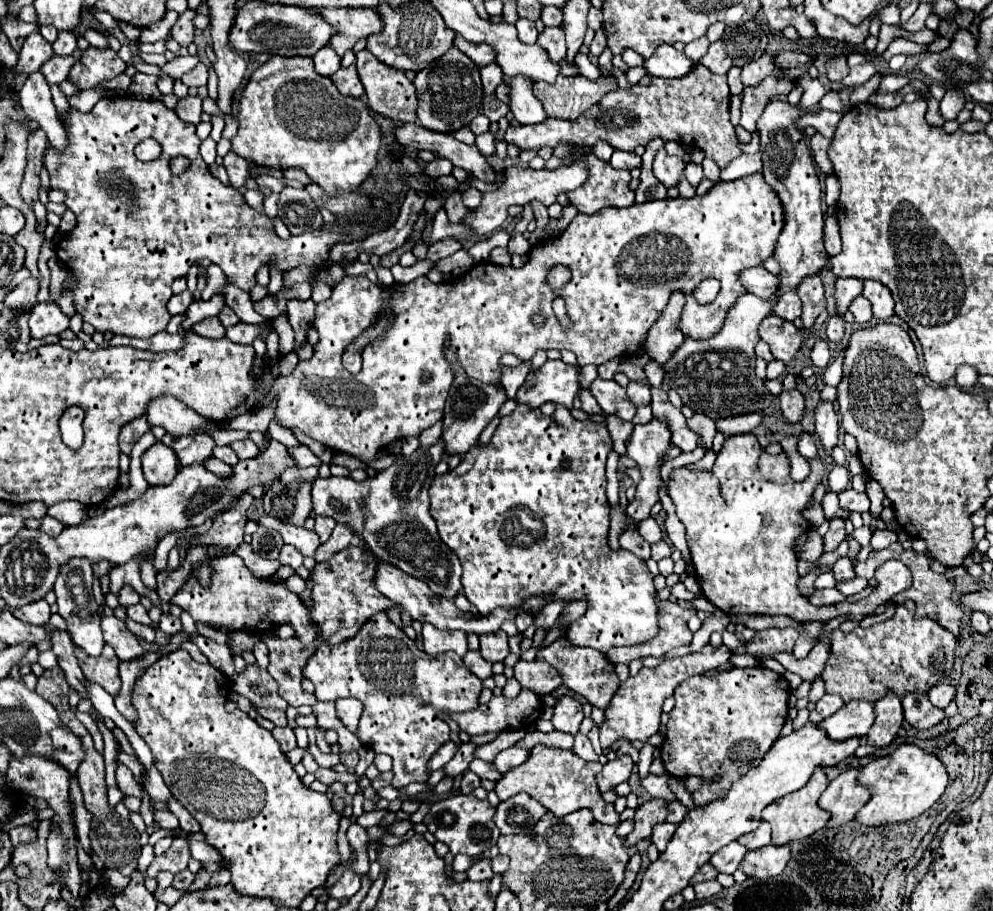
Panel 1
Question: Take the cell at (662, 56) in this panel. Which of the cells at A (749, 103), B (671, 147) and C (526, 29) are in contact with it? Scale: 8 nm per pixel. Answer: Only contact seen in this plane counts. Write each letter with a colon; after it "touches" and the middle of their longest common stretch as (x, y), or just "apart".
A: apart
B: apart
C: apart

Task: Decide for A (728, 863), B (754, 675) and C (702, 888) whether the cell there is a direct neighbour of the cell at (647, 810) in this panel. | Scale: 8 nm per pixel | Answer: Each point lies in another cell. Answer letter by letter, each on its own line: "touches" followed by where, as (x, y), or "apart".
A: apart
B: apart
C: apart

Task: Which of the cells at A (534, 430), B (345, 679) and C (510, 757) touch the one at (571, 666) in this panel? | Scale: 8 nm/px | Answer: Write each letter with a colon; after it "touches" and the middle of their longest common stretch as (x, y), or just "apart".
A: touches (584, 646)
B: apart
C: apart

